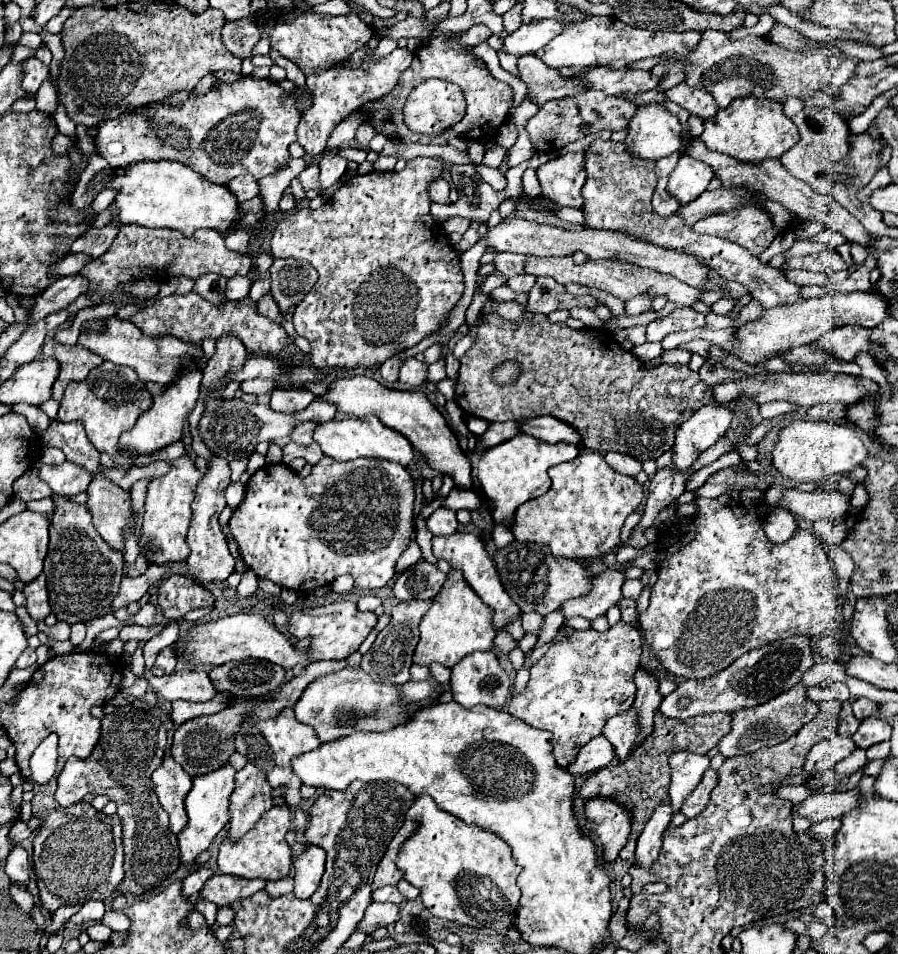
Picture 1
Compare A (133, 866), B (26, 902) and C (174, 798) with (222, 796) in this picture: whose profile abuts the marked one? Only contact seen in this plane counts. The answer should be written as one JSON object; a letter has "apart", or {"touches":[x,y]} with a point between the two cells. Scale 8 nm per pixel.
{"A":{"touches":[179,850]},"B":"apart","C":{"touches":[185,807]}}

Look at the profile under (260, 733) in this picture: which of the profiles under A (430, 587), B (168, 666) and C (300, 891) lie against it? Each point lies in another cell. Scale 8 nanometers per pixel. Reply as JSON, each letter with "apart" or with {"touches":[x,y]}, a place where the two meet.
{"A":"apart","B":"apart","C":"apart"}

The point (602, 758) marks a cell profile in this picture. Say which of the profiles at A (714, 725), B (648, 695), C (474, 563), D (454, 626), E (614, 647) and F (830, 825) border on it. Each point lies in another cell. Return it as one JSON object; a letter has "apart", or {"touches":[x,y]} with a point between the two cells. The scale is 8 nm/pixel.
{"A":{"touches":[598,768]},"B":"apart","C":"apart","D":"apart","E":{"touches":[581,747]},"F":"apart"}

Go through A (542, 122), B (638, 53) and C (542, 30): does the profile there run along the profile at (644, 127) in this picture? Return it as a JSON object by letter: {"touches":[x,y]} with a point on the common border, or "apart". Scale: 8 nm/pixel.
{"A":{"touches":[631,117]},"B":"apart","C":"apart"}

